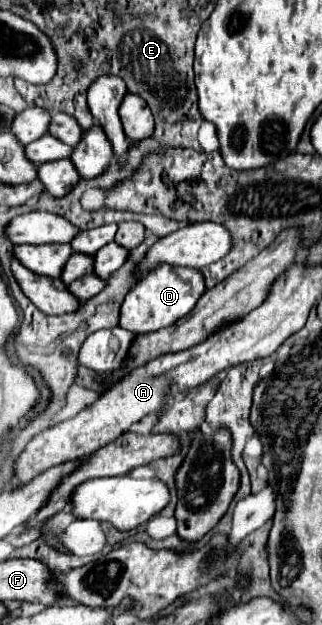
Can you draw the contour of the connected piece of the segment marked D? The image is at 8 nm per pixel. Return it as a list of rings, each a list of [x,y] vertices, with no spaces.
[[[157,269],[157,273],[149,273],[137,289],[131,289],[121,303],[119,309],[119,327],[131,331],[133,335],[143,335],[143,333],[153,333],[165,327],[171,327],[177,319],[187,315],[197,299],[203,295],[205,283],[199,271],[195,269]]]

